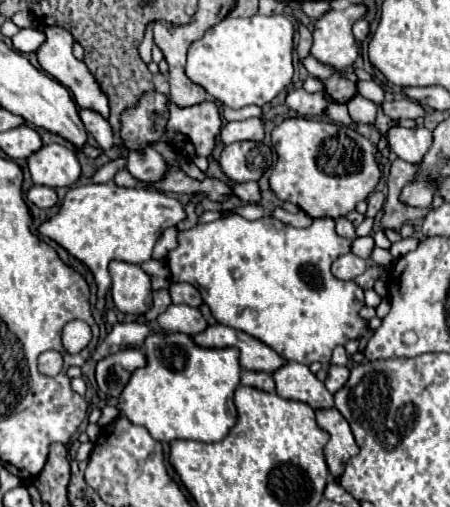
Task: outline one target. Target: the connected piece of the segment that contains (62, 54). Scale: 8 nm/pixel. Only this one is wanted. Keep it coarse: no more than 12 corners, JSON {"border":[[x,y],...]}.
{"border":[[44,27],[40,69],[74,93],[78,107],[108,117],[108,97],[72,55],[62,27]]}

